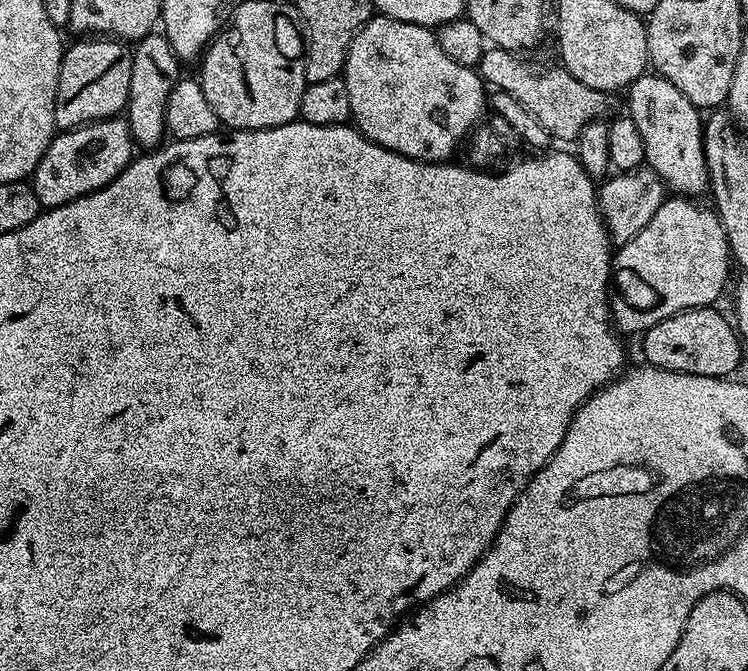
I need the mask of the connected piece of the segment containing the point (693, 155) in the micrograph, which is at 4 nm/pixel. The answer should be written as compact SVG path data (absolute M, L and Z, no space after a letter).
M655 74L639 76L633 84L628 85L626 95L628 95L626 115L632 119L634 126L638 126L638 134L642 134L647 167L653 168L660 175L660 180L669 193L689 198L703 197L703 192L705 195L710 185L704 157L704 120L701 109L692 105L690 98L685 98L672 83L666 82L666 78Z

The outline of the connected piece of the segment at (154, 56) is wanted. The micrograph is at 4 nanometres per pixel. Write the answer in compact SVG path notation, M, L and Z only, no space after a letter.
M153 30L148 36L135 41L130 70L130 90L126 105L126 119L132 131L133 141L141 144L141 149L148 150L159 145L165 139L166 102L172 93L172 87L181 79L181 61L176 59L167 38L159 31Z

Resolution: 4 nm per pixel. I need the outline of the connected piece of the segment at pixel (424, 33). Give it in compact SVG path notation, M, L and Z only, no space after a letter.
M379 14L373 15L371 20L366 21L360 27L360 33L350 42L350 50L348 57L344 63L344 71L342 73L344 81L346 82L346 90L350 94L350 110L352 115L350 117L351 123L359 128L360 133L366 138L370 138L378 146L394 150L403 156L409 156L415 160L431 160L433 162L448 162L453 159L452 156L456 152L456 147L461 147L462 141L469 135L470 130L475 129L481 123L484 108L486 112L486 84L481 79L476 68L467 68L466 66L458 66L458 62L454 62L454 58L449 58L445 52L442 51L442 46L438 46L436 41L436 34L433 29L423 28L417 24L410 22L398 22L389 16L382 16Z

